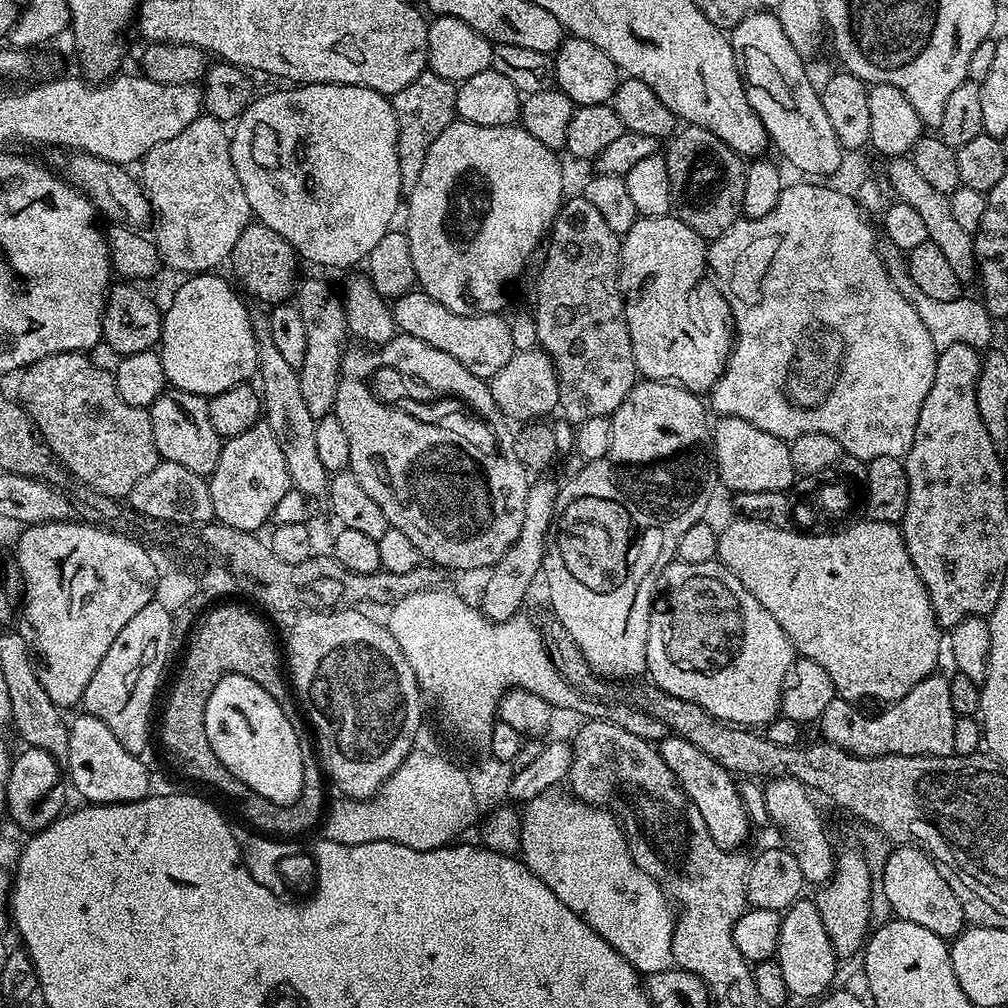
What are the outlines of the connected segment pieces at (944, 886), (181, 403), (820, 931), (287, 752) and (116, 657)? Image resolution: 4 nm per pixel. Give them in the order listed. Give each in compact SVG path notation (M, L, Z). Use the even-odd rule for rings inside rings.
M896 846L884 860L884 900L898 920L914 922L946 941L953 941L966 927L962 902L950 890L950 882L938 874L938 866L920 848Z
M169 387L152 403L148 413L154 426L154 446L161 460L178 462L178 466L186 466L186 470L194 470L194 474L205 478L212 475L214 466L218 466L222 438L210 423L210 410L205 397Z
M801 898L783 913L774 959L782 966L782 978L786 978L786 986L793 997L801 996L812 1002L833 987L838 958L830 946L830 938L826 938L826 926L822 926L815 899Z
M242 674L224 676L206 702L206 738L222 766L251 792L275 804L293 804L304 793L302 746L290 718L254 682Z
M150 603L142 606L142 610L138 610L138 614L134 614L134 618L130 618L130 622L126 622L126 626L122 626L122 630L118 633L118 638L114 638L110 650L106 650L106 658L102 658L102 663L98 666L98 670L94 670L94 678L90 678L90 686L86 686L86 694L82 701L82 708L87 715L98 718L102 722L106 722L106 726L110 726L110 731L114 733L114 738L118 738L118 742L122 742L122 746L126 746L126 750L137 754L144 754L148 748L148 739L154 736L154 716L152 720L152 703L156 700L156 691L160 688L160 679L164 676L164 667L168 664L168 655L172 652L172 644L174 645L174 633L172 630L172 612L167 608L163 608L158 603Z

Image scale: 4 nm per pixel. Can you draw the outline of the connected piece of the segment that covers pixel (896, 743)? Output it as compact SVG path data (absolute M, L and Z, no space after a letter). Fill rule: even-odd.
M947 675L927 676L910 694L895 701L877 716L863 716L850 700L834 699L820 715L818 727L825 741L844 748L854 756L951 756L957 716L950 703Z

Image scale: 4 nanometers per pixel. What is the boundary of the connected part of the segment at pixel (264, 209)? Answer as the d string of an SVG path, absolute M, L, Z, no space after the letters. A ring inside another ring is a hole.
M302 84L280 87L284 88L278 89L277 92L268 92L265 96L257 95L231 129L232 161L238 174L238 182L242 182L242 190L246 190L246 202L250 202L253 217L259 223L270 226L274 234L282 234L282 238L290 242L301 261L309 260L310 263L321 264L324 268L352 268L359 260L360 263L367 261L370 250L374 250L374 246L382 242L384 235L393 227L392 219L396 216L396 207L399 204L401 207L402 204L398 170L398 122L391 99L366 86L349 84Z

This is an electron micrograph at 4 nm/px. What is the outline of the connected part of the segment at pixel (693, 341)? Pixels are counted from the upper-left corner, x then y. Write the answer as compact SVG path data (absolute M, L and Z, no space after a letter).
M674 214L640 216L620 242L620 287L624 294L626 326L630 330L630 346L634 350L637 373L646 380L667 380L673 384L680 384L686 390L697 394L711 393L713 386L720 381L720 376L728 365L728 355L731 354L734 343L734 325L728 299L724 297L720 285L710 275L706 241L697 232L690 230L690 226L686 226L686 222L682 222Z

